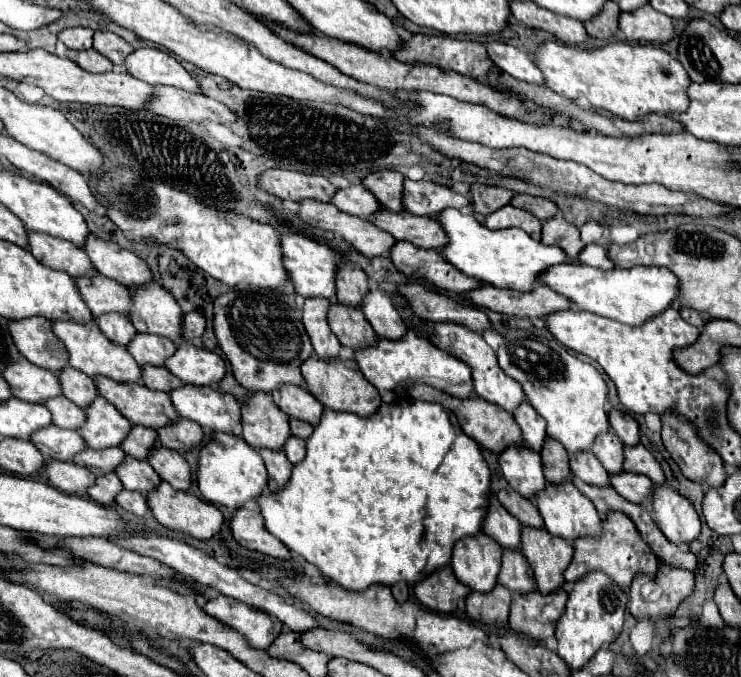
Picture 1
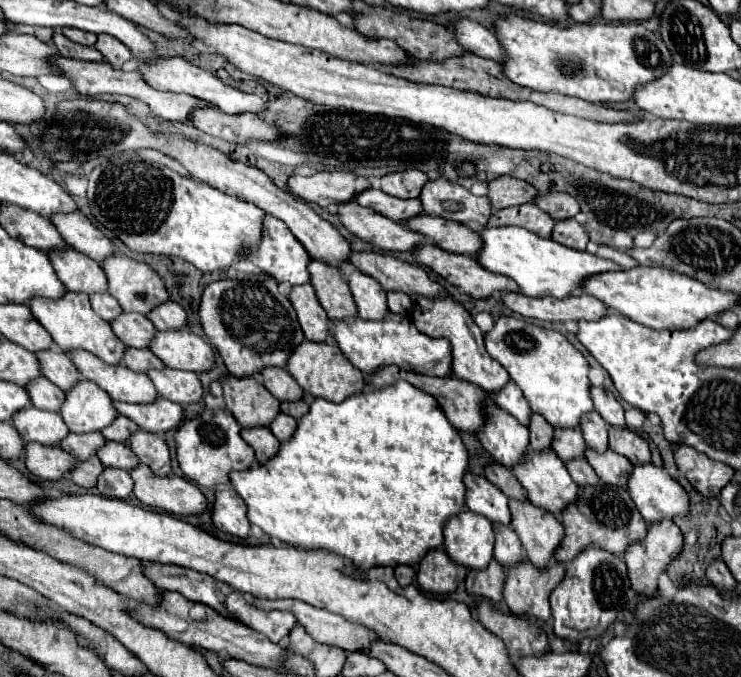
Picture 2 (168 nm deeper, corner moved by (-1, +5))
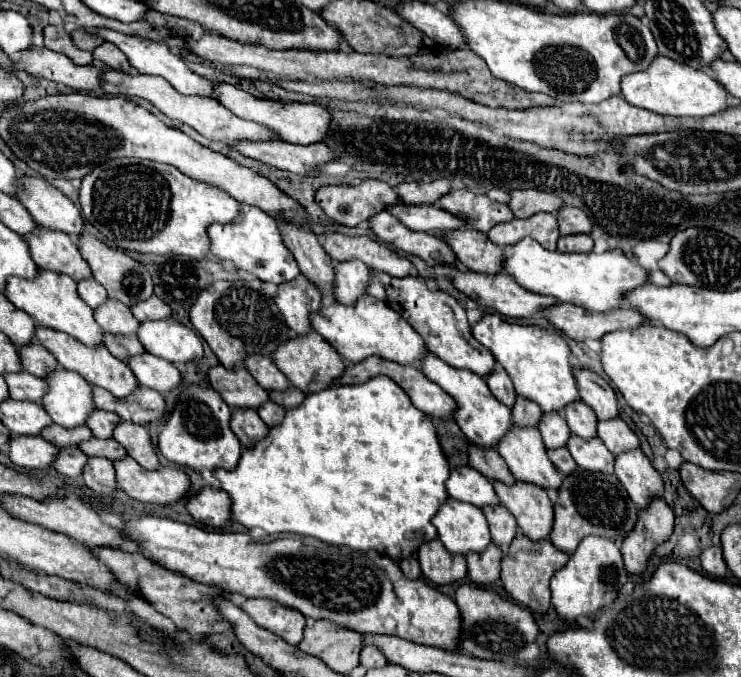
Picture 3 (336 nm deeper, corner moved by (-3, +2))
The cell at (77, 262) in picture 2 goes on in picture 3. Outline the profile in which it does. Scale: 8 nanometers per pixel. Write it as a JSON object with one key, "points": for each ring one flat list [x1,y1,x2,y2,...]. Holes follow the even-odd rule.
{"points":[[42,226,34,228,24,236,30,248,30,256,38,268,52,270,58,274,68,274,74,280,90,278,92,272,86,260,80,256,74,238,60,230,44,230]]}

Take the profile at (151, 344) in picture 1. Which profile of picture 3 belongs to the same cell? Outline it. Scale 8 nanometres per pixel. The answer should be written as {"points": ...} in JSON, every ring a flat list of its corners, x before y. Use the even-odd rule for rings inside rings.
{"points":[[110,298,108,302,104,302,104,306,94,310,94,318,104,332,112,334,136,334,140,326,140,322,136,322,128,306]]}

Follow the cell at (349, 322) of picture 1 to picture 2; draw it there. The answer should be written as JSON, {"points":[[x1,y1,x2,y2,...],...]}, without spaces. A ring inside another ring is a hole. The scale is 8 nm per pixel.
{"points":[[314,261,310,263,310,275,312,275,312,287,316,289,320,305,324,307,324,311,332,321,358,317,358,309,354,307,350,287,340,271,336,271,334,267,322,261]]}

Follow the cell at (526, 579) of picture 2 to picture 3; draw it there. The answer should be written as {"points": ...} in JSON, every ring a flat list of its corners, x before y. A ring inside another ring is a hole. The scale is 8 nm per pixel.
{"points":[[518,532,508,548,508,554,502,558,500,580,504,584,504,590,508,592,508,596,514,602,528,608,530,612,544,614,550,608,550,588,548,588,550,578,566,562,568,562,568,554,558,550,556,546,552,546,552,542,548,538,540,540,540,542,532,542,522,532]]}

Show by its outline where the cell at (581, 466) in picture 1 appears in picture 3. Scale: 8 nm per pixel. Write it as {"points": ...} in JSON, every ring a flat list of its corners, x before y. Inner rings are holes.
{"points":[[542,414,538,430,546,448,562,448,570,438,570,428,560,414]]}

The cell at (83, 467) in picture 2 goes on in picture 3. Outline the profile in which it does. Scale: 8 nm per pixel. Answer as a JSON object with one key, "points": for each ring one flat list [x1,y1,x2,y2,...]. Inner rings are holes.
{"points":[[72,446,72,450,60,450,60,454,56,456,56,462,52,462,52,466,62,476,80,478,86,460,88,460,88,456,82,450,78,450,78,446]]}

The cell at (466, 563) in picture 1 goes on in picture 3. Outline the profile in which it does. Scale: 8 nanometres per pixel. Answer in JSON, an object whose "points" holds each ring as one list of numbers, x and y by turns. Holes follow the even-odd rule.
{"points":[[448,498,446,506,442,506,436,512,434,526,438,530,438,538,452,554,482,552,490,544,490,532,488,532,488,524,482,510,476,510,476,506,468,506,468,502,456,502,454,498]]}

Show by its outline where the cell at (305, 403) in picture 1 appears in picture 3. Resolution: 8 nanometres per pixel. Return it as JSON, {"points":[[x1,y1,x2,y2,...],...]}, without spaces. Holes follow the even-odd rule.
{"points":[[248,354,248,358,244,358,244,366,264,390,286,390,290,386,286,376,274,366,270,356]]}

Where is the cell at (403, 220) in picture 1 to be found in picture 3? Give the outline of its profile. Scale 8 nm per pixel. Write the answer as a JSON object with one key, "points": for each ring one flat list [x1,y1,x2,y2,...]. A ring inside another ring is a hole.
{"points":[[452,230,444,234,444,240,452,246,456,258,472,272,498,274,504,272,504,248,492,244,484,232,476,230]]}

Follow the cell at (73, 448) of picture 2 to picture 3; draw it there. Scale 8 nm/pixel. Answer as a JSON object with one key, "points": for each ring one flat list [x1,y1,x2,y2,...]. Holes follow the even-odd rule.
{"points":[[52,424,40,436,46,438,48,442,52,442,58,448,64,448,64,446,78,446,82,440,92,438,92,432,88,430,88,426,76,426,76,428,68,430,68,428,62,428,62,426]]}

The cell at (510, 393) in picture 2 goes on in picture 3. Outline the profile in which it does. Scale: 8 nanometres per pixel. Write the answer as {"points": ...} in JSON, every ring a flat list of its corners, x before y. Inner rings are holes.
{"points":[[496,364,494,370,486,376,486,382,488,382,490,392,496,396,496,400,500,400,508,408,512,408,514,398,516,398,516,390,512,388,512,380,508,378,506,370,500,364]]}

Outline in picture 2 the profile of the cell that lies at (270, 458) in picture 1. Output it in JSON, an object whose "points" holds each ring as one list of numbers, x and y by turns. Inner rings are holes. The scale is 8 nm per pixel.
{"points":[[252,427,252,429,242,429,242,439,256,451,258,463,266,463,278,453,278,439,274,439,272,431,266,427]]}

